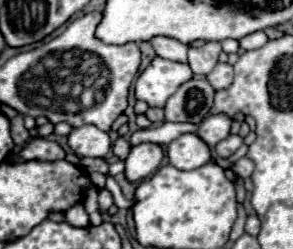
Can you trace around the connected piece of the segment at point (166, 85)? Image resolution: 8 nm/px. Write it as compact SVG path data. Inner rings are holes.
M154 58L150 66L138 76L134 84L134 96L136 100L144 100L148 106L164 108L166 100L182 82L188 82L192 78L192 70L188 64L172 62L166 58Z

